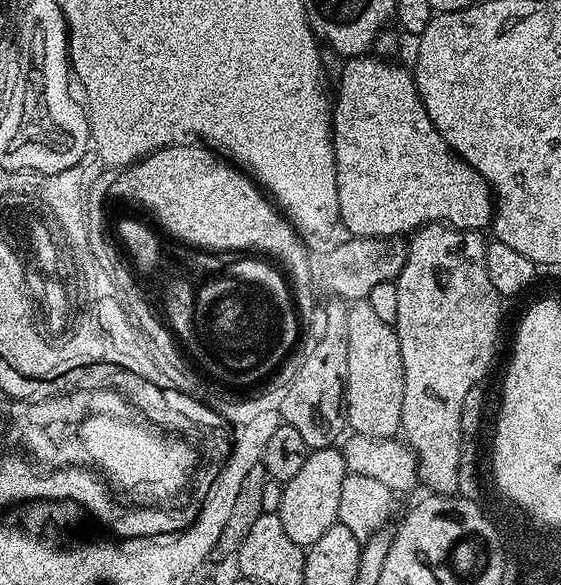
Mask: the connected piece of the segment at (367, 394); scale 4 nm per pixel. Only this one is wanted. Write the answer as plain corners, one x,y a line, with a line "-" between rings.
368,299
355,301
347,311
347,379
343,404
347,425
353,433
371,438
396,438
403,415
403,355
399,347
396,328
387,323
371,307

